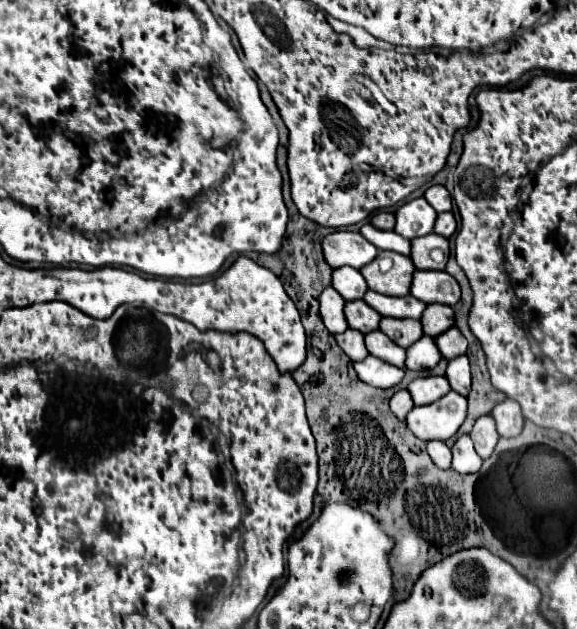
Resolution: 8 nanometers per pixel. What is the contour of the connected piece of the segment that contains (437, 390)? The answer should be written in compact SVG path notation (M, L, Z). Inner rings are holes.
M429 375L429 377L419 377L419 379L411 381L407 391L411 393L415 405L429 405L429 403L441 399L443 395L447 395L451 391L451 385L445 377Z

